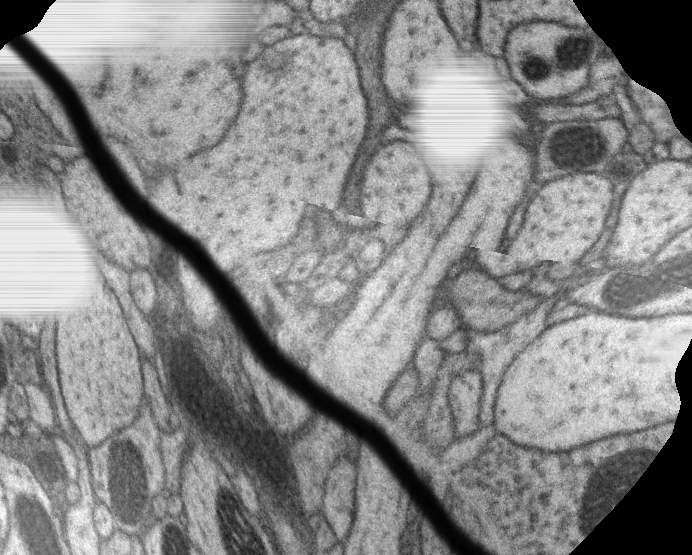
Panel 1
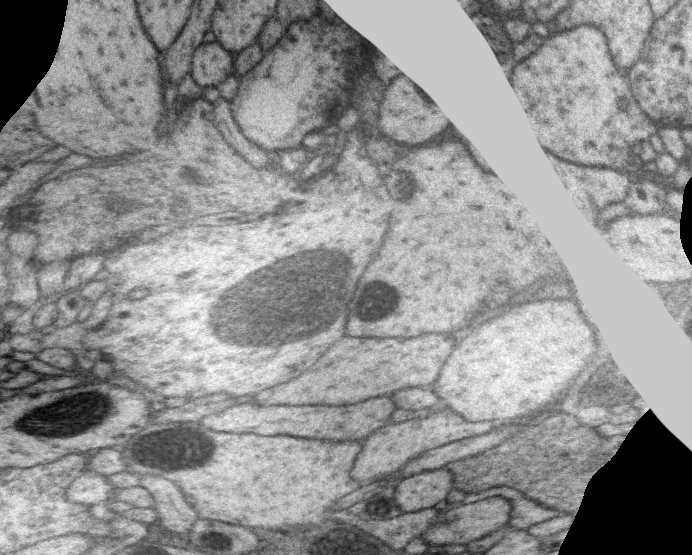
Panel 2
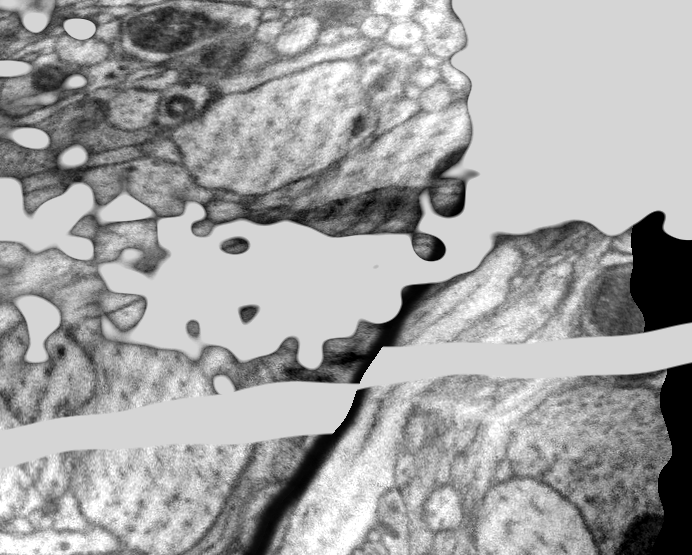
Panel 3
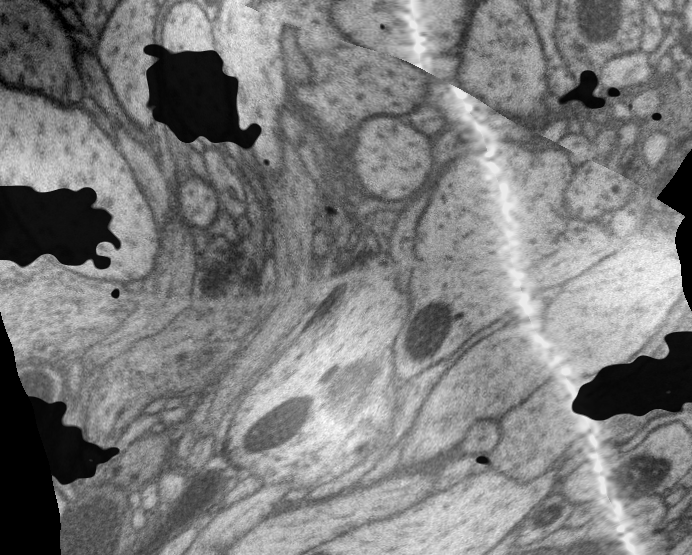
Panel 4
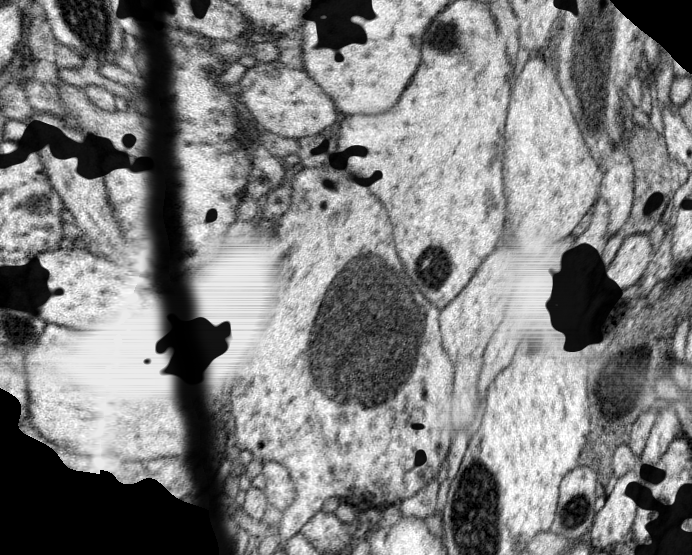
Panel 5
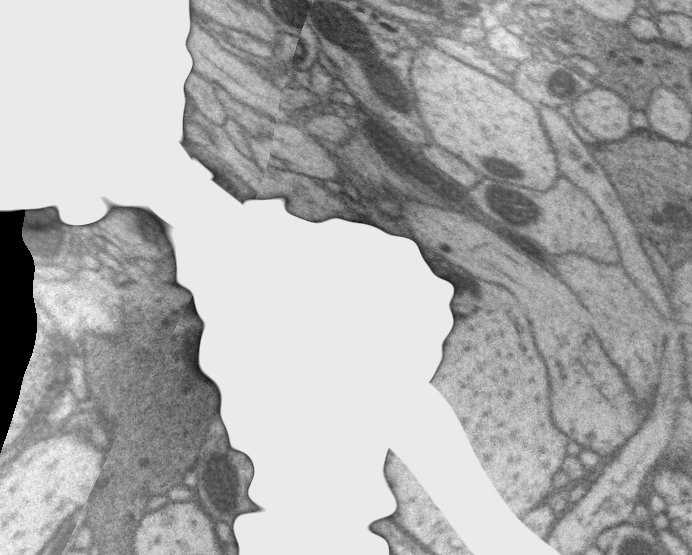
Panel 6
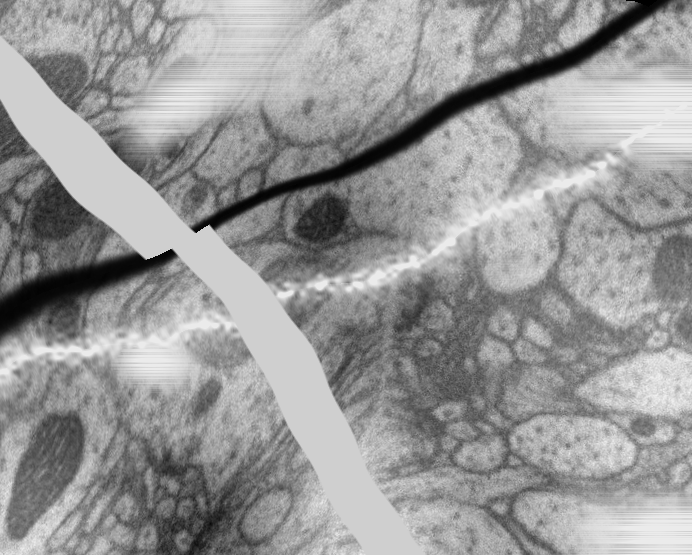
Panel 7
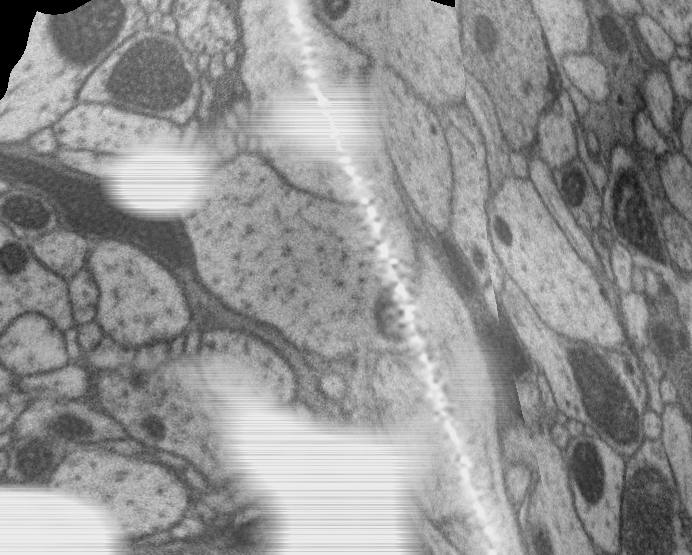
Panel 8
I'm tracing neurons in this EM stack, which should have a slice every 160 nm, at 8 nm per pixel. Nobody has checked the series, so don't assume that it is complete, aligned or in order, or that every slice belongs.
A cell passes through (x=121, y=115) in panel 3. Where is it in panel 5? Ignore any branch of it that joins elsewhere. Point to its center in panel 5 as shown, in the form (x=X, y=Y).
(x=627, y=270)

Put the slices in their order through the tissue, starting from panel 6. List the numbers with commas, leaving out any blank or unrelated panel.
6, 8, 1, 3, 4, 7, 2, 5

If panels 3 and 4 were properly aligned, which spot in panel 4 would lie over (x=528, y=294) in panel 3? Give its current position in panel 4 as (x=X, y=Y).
(x=121, y=387)

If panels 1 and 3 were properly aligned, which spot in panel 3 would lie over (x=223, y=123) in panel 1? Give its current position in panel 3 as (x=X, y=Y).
(x=108, y=383)

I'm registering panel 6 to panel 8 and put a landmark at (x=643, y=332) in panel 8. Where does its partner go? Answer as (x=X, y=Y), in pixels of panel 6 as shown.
(x=425, y=9)

